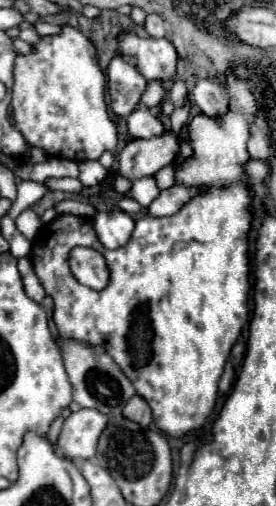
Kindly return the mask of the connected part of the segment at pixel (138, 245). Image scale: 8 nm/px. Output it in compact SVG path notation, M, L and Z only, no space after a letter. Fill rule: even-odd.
M228 73L226 89L230 97L230 111L222 119L210 119L206 115L192 119L190 143L194 147L194 157L176 171L176 183L206 185L204 195L188 201L176 215L153 217L146 214L135 222L132 237L122 249L108 251L98 241L92 227L92 217L58 215L50 223L42 225L40 233L32 241L30 251L34 273L46 295L50 295L54 301L52 319L60 337L76 339L92 347L102 345L104 351L112 355L114 363L124 371L124 375L128 375L136 393L150 405L154 425L170 437L182 437L206 425L216 405L218 381L230 357L230 349L238 341L248 321L248 229L252 223L252 193L242 165L250 159L246 151L246 141L250 137L248 125L254 121L258 107L248 91L246 81L236 81L232 73ZM76 245L92 247L104 255L110 281L102 291L70 285L74 279L70 277L68 269L68 253Z

